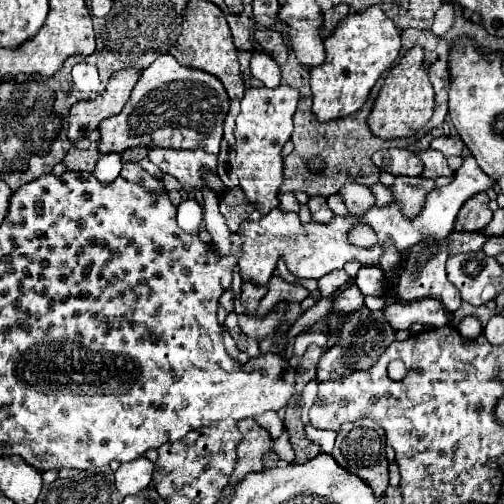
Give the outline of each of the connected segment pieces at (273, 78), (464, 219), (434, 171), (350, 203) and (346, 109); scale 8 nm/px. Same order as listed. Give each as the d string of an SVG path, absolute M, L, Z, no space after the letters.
M257 52L251 58L251 74L267 88L277 88L281 84L281 66L269 52Z
M486 192L476 194L467 200L457 215L454 231L477 232L484 229L493 218L493 212L489 210L489 202Z
M425 150L419 154L421 162L423 162L423 174L425 178L437 178L437 176L453 176L453 170L449 168L445 156L437 150Z
M349 182L349 186L343 186L339 192L343 194L349 214L363 214L365 210L369 210L369 206L375 204L375 196L373 196L371 188L367 188L367 186Z
M379 6L349 14L339 22L335 32L323 40L325 60L309 70L313 92L313 114L319 122L347 118L357 112L377 78L397 60L401 50L399 28L385 16Z

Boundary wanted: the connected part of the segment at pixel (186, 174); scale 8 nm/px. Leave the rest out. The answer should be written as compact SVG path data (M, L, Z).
M149 148L149 160L153 164L157 164L161 168L161 172L165 174L171 174L175 176L181 184L185 186L197 186L197 188L203 188L201 184L201 168L203 166L209 166L211 170L217 168L217 156L213 154L207 154L205 150L201 148L195 148L195 150L173 150L173 148Z

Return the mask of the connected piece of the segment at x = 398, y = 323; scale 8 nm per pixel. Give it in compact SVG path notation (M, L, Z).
M421 298L413 302L393 302L385 310L385 318L395 330L407 330L413 324L423 324L431 328L441 328L447 324L449 316L437 298Z

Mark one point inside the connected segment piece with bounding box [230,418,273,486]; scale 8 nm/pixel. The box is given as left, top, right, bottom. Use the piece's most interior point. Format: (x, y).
(256, 443)

